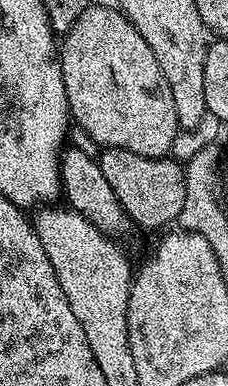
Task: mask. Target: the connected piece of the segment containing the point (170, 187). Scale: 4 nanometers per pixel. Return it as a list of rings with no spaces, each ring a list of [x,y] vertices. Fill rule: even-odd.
[[[104,147],[97,158],[109,189],[125,209],[128,220],[139,227],[163,227],[167,229],[178,220],[181,205],[185,205],[185,167],[175,157],[150,159],[141,153],[129,153],[129,149]]]

